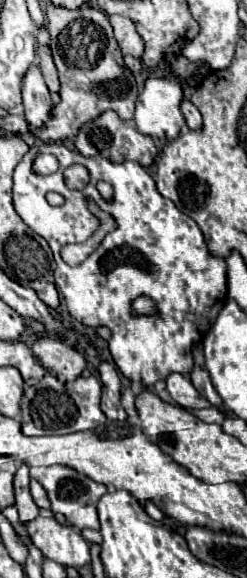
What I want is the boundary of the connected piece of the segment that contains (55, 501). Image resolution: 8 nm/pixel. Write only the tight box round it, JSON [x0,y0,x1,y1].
[30,465,108,529]

